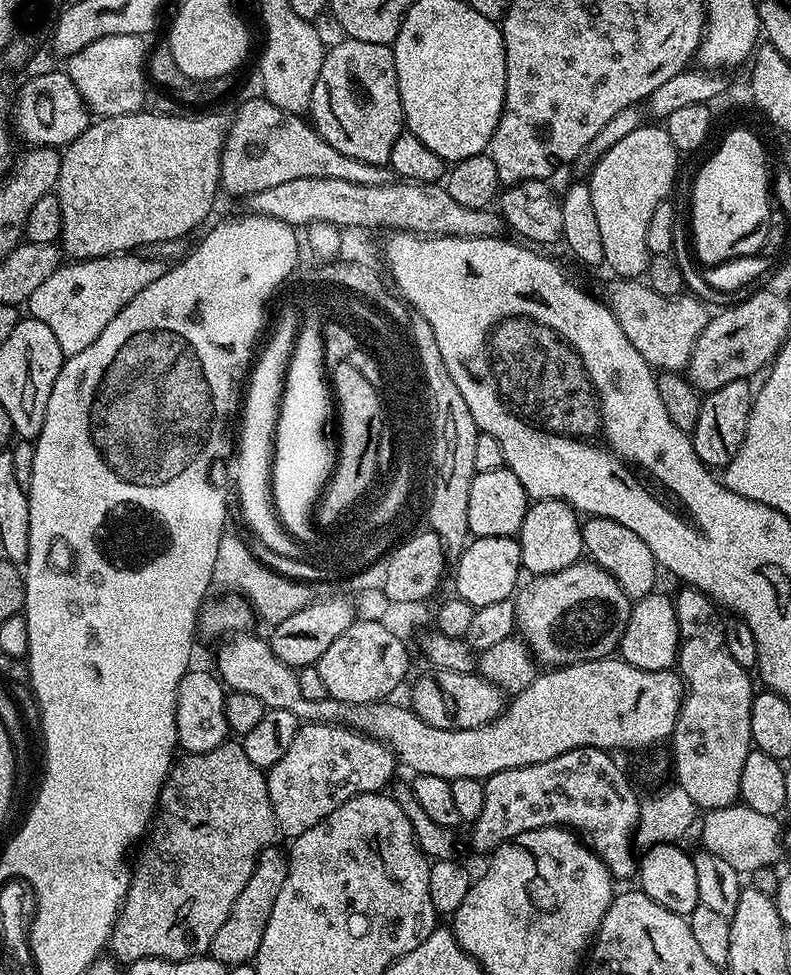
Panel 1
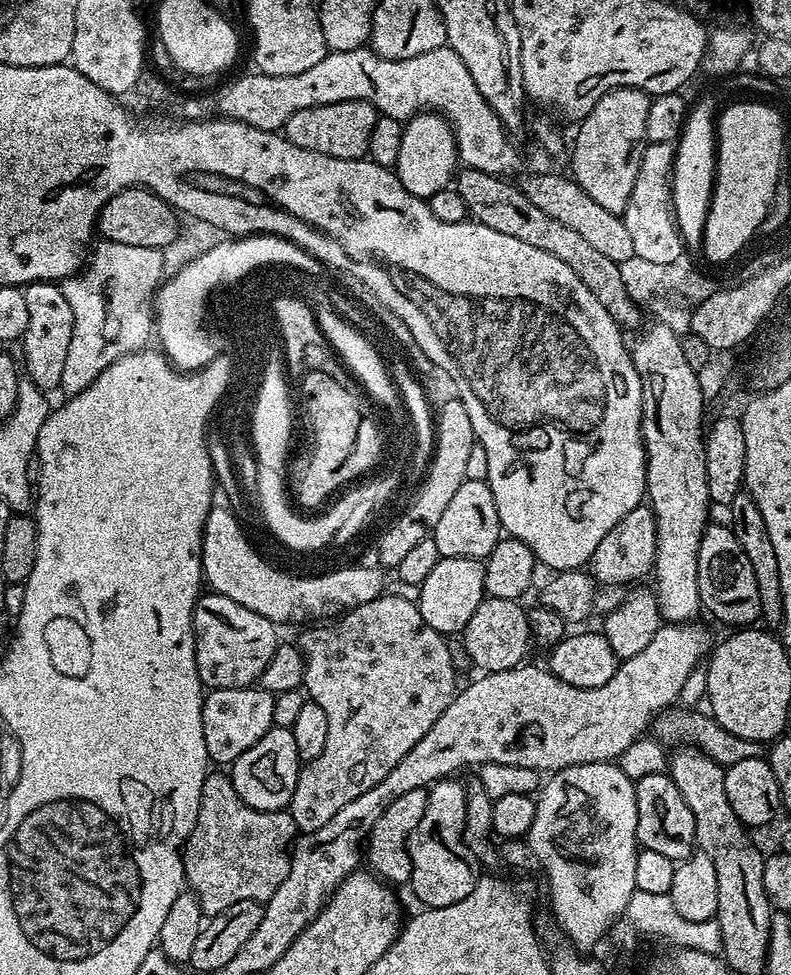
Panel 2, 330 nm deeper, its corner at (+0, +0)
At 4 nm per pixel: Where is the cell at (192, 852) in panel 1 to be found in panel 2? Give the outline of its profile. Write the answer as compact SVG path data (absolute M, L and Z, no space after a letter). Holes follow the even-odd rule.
M220 770L209 771L202 782L202 798L198 818L194 822L194 830L184 843L184 879L187 887L198 898L200 909L205 917L216 916L222 910L234 906L234 902L250 902L259 900L266 902L282 886L292 861L292 846L298 836L298 829L291 812L263 812L254 810L238 798L238 790L234 790L231 775L224 776Z

